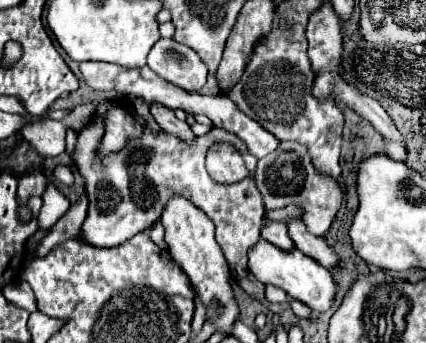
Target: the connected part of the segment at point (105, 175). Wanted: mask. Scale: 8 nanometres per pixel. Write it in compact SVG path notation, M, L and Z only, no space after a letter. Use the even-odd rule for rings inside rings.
M92 123L90 127L78 133L76 147L76 165L86 181L86 193L90 199L88 217L76 235L80 241L108 249L118 247L122 241L128 241L136 233L148 229L154 221L158 221L164 203L172 195L184 195L192 203L196 203L216 225L216 241L222 247L228 265L232 269L234 279L240 279L248 273L248 249L260 239L262 219L260 219L260 191L256 191L256 183L252 183L252 175L256 169L256 161L252 155L244 155L250 177L234 183L234 185L216 185L214 179L206 173L204 161L208 149L216 143L222 143L222 135L226 131L214 131L198 137L194 145L184 145L180 139L160 133L154 137L148 129L142 139L130 143L124 151L98 159L96 143L102 137L102 123ZM216 133L216 137L214 137Z

